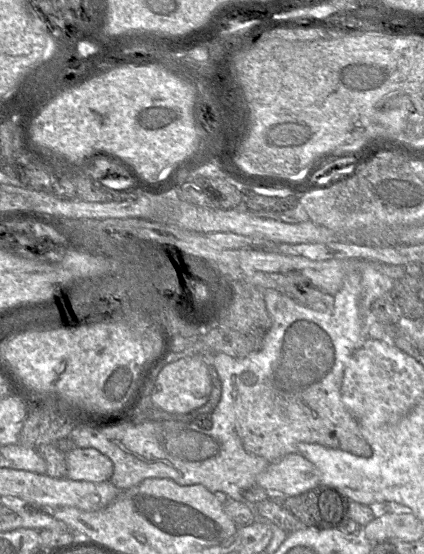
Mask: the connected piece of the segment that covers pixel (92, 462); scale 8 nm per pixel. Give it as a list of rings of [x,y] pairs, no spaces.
[[[67,440],[58,441],[56,445],[60,450],[65,450],[67,479],[93,483],[110,480],[114,470],[113,463],[98,450],[67,446]]]

